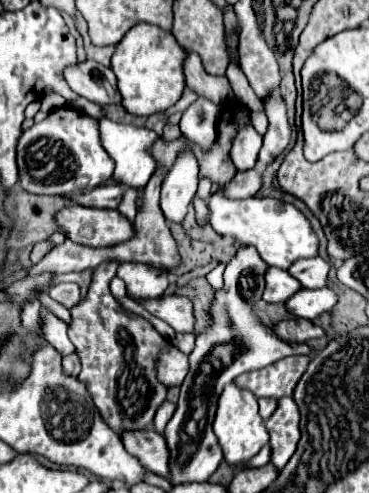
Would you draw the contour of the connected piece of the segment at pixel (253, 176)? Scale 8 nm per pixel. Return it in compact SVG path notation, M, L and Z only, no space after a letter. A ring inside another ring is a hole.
M238 171L224 187L218 189L218 193L222 193L224 197L230 199L244 199L244 197L252 197L262 185L260 173L256 171Z

